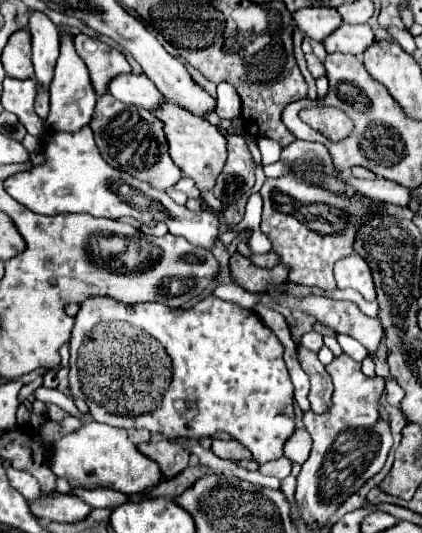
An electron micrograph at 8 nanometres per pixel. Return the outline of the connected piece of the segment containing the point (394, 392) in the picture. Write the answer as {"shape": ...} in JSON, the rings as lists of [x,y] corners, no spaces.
{"shape":[[[394,379],[386,381],[386,399],[392,407],[400,407],[400,401],[404,397],[404,391],[400,389],[400,385]]]}

